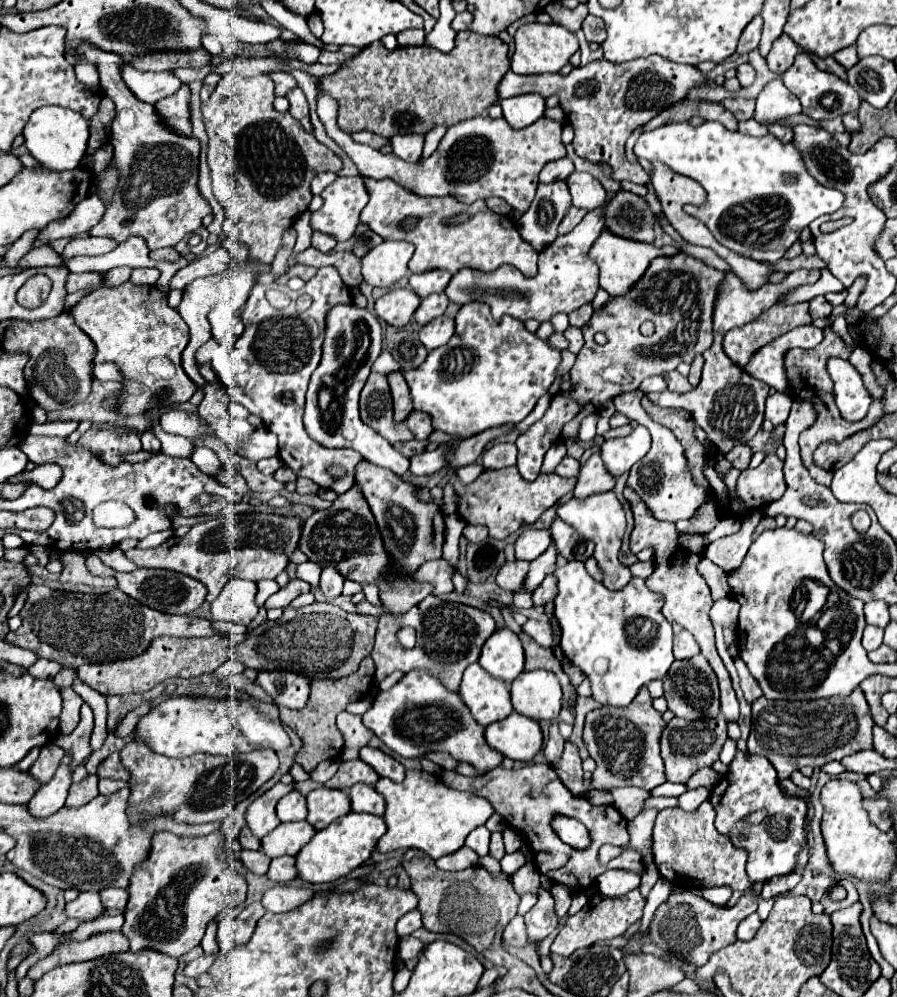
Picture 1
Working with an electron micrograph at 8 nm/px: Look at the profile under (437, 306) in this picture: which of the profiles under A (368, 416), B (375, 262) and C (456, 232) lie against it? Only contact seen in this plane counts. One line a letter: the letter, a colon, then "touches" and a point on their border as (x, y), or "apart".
A: apart
B: apart
C: apart

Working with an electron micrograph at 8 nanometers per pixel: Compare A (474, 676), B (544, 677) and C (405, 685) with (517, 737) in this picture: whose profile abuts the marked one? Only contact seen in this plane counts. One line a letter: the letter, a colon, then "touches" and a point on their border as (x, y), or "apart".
A: touches (499, 720)
B: touches (525, 716)
C: touches (490, 746)

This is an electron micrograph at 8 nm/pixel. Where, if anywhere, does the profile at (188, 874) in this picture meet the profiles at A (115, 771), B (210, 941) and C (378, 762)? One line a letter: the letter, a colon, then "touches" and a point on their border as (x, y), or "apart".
A: apart
B: touches (205, 930)
C: apart

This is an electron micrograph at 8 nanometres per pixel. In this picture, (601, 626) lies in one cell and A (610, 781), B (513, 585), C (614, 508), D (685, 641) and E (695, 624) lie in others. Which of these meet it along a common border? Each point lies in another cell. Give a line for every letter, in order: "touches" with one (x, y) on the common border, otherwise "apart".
A: touches (627, 704)
B: apart
C: touches (616, 589)
D: touches (672, 649)
E: touches (662, 600)

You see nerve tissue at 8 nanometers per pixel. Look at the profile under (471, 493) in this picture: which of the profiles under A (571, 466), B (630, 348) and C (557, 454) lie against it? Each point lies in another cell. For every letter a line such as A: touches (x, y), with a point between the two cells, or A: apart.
A: touches (564, 476)
B: touches (525, 478)
C: touches (547, 473)

